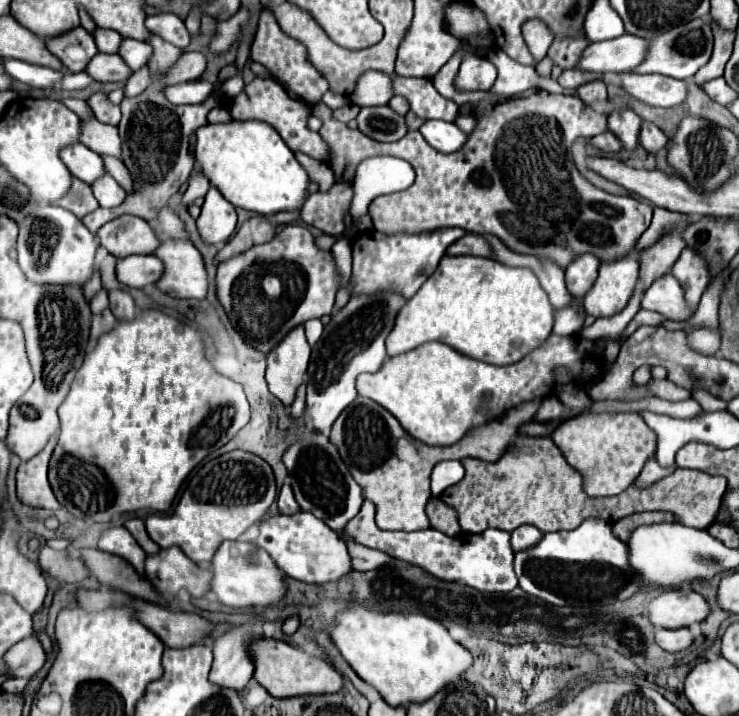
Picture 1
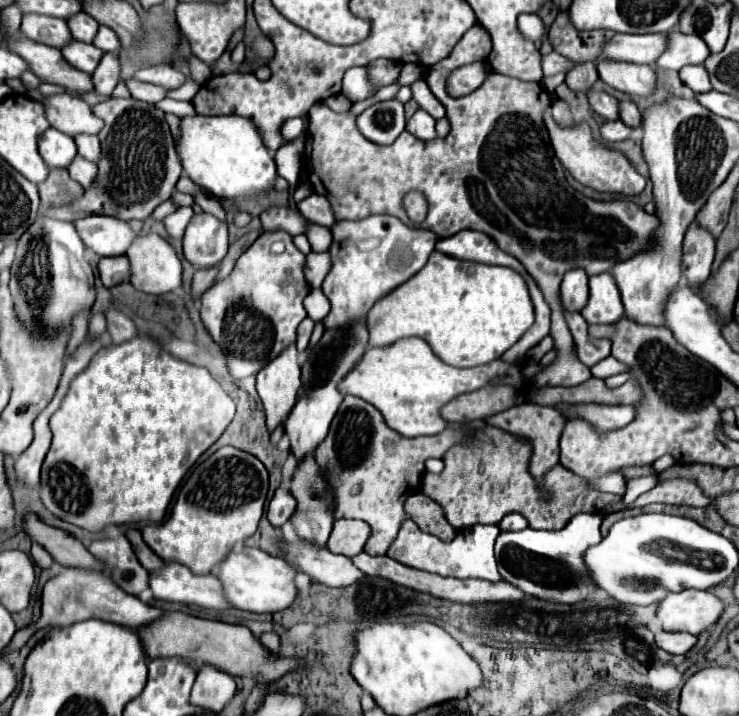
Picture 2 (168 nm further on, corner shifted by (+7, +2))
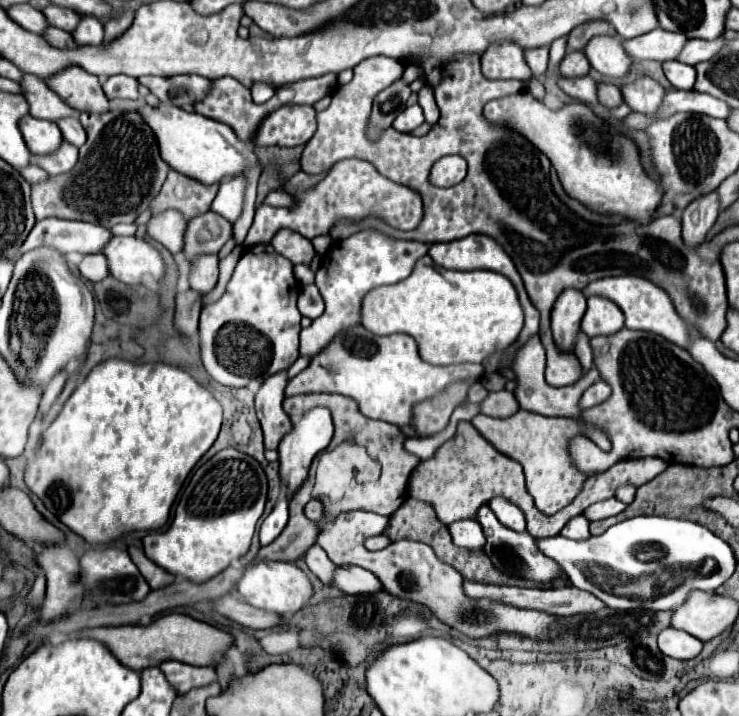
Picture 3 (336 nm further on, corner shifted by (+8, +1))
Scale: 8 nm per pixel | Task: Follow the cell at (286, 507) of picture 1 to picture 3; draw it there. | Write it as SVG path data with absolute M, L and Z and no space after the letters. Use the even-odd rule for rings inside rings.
M279 500L279 502L273 506L271 514L269 514L269 516L263 520L263 524L261 524L261 532L259 532L259 536L261 536L261 546L271 544L271 542L281 534L281 530L283 530L285 524L287 524L287 516L289 516L289 502L287 502L287 500Z

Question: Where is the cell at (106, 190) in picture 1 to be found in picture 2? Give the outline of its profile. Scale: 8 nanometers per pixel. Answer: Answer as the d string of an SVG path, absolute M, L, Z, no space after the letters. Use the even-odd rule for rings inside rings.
M78 155L78 159L74 159L74 163L70 163L68 167L68 173L74 181L78 181L84 189L88 189L92 185L92 181L96 179L96 173L98 173L98 167L96 163L90 163L88 159L82 159Z

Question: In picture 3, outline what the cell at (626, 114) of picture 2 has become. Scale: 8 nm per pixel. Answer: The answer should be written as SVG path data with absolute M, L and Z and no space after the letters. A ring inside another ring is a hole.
M599 84L599 96L601 96L601 104L607 108L617 108L623 104L621 90L613 84Z

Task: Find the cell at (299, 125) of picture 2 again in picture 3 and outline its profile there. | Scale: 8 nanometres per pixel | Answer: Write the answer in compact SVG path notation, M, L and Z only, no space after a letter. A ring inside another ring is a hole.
M301 106L301 108L279 108L277 112L271 112L265 118L265 124L261 124L261 132L257 132L257 146L301 146L307 144L307 140L315 132L315 108Z

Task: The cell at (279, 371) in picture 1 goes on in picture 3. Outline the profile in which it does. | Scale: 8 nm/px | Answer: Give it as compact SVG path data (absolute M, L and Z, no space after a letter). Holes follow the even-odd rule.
M283 370L265 378L257 392L257 418L263 428L265 448L277 448L281 436L285 436L285 432L291 428L291 420L283 410L287 382L289 378Z

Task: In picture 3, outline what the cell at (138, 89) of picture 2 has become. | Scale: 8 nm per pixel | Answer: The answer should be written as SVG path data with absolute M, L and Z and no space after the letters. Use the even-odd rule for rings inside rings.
M111 76L107 82L103 82L103 90L107 98L131 98L137 100L139 82L131 76Z

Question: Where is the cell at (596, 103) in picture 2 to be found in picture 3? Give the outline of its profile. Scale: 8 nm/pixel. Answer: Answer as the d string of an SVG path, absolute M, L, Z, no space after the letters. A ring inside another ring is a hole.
M591 76L573 78L573 80L559 78L559 86L561 86L563 92L567 92L575 100L581 100L585 104L599 104L599 98L597 98L597 82Z

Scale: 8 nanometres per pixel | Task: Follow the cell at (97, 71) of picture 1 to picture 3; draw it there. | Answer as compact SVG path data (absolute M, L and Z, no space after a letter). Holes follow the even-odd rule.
M49 28L49 36L45 36L49 40L49 44L53 44L55 48L77 48L73 36L61 28Z

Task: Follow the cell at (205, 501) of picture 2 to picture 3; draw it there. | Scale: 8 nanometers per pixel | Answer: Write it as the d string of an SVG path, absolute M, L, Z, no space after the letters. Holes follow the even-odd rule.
M225 448L193 472L181 492L171 526L163 532L147 534L143 538L143 550L167 572L193 582L205 582L249 550L265 500L267 476L261 464L235 448Z

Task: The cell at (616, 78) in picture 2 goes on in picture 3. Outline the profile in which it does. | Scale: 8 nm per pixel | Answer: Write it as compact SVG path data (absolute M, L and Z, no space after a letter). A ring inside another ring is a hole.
M599 36L585 46L585 56L591 66L609 78L625 78L631 70L631 58L621 48L621 38Z

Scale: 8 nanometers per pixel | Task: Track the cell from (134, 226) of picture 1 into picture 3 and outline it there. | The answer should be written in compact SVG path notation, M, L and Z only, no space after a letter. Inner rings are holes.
M45 218L33 226L31 234L21 246L21 252L39 248L41 244L53 244L53 248L57 248L63 254L99 254L111 238L111 230L95 222Z

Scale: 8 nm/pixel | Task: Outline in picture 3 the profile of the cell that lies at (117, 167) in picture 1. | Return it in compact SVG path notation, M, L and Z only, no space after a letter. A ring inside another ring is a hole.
M59 120L57 126L61 128L61 134L69 144L81 148L87 142L87 134L85 134L85 130L83 130L79 120Z

